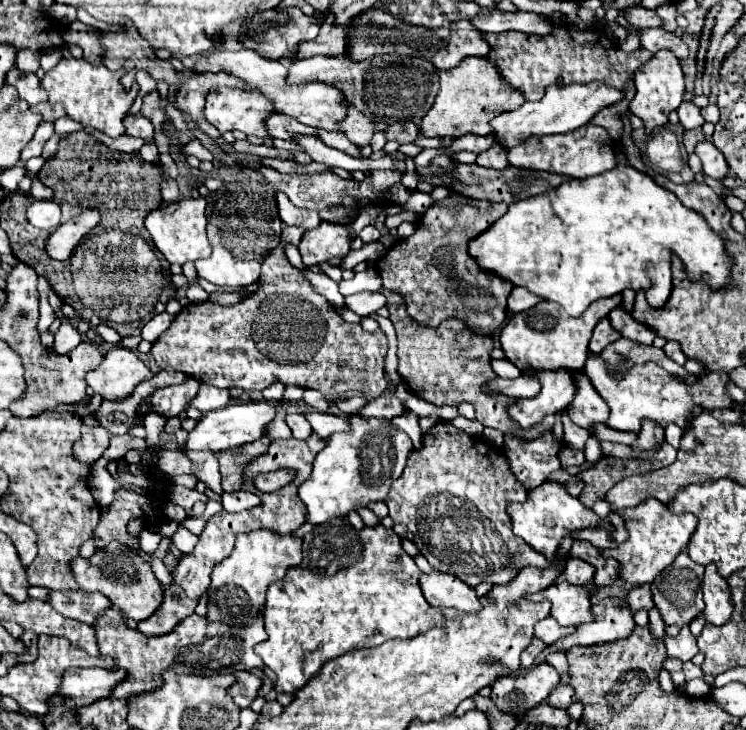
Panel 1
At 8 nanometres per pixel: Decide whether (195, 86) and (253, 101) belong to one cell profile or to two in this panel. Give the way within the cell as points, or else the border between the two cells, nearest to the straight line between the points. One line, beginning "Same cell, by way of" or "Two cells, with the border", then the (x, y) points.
Two cells, with the border (222, 134), (204, 115), (204, 107), (209, 92), (217, 90), (218, 87), (234, 88), (244, 92), (255, 92), (258, 90)

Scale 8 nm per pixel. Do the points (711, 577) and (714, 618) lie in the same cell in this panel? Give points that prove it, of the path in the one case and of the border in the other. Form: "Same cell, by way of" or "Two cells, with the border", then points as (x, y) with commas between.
Same cell, by way of (706, 592)

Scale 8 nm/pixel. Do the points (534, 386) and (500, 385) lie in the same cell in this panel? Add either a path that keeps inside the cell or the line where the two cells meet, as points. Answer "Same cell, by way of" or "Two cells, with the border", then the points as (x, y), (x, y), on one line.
Same cell, by way of (517, 388)

